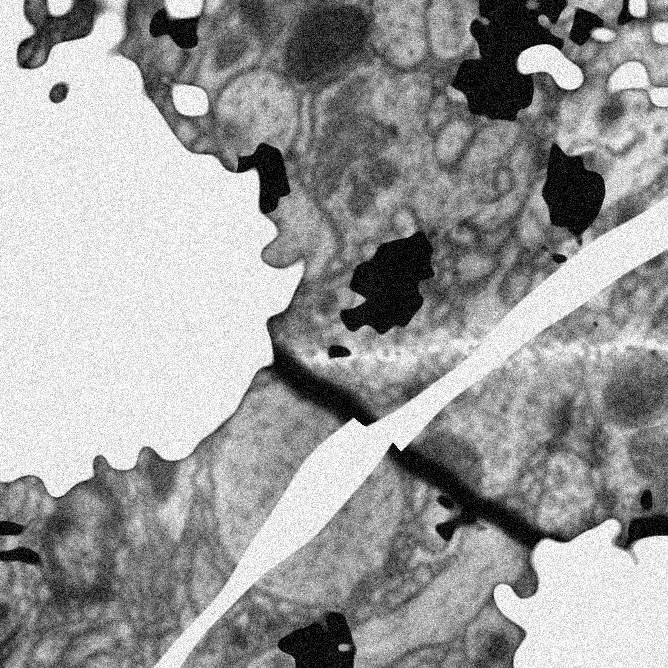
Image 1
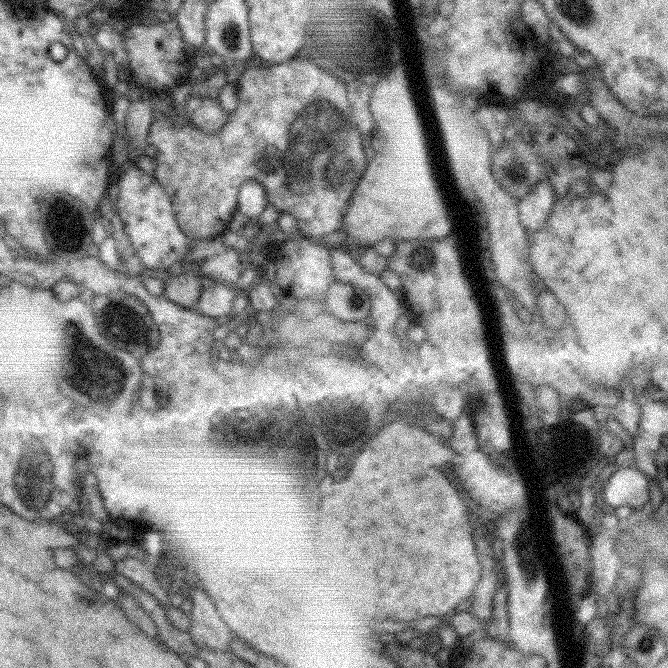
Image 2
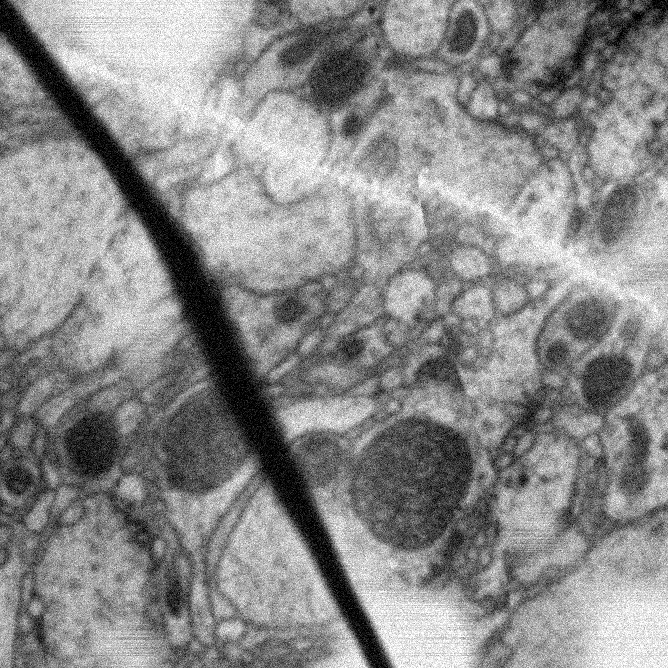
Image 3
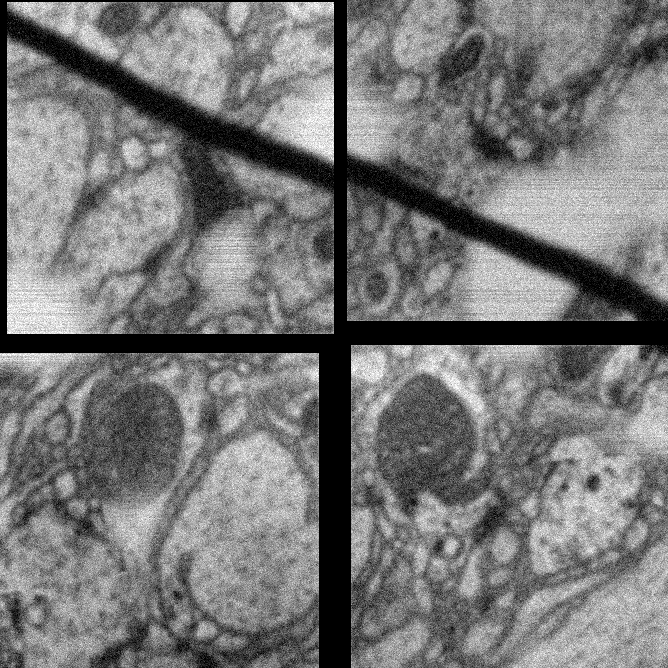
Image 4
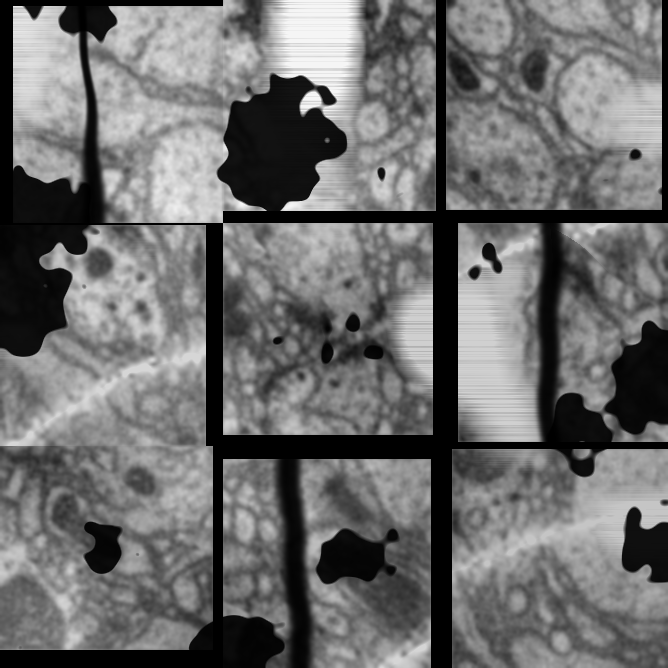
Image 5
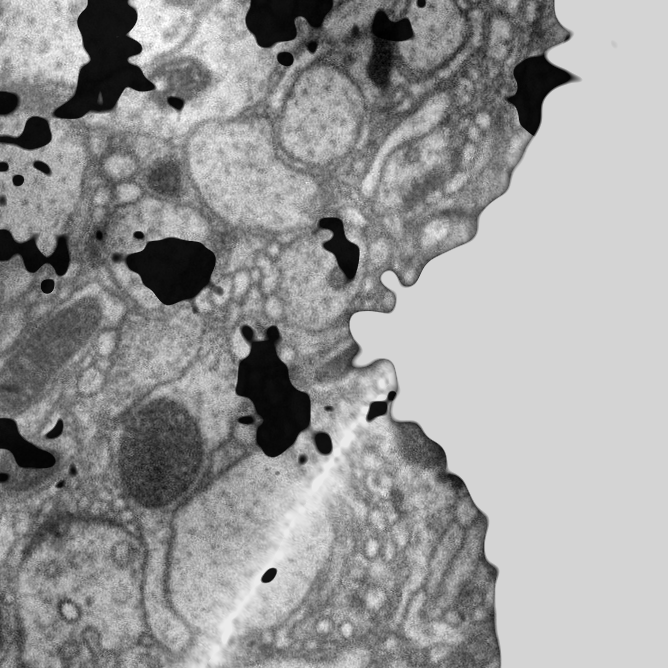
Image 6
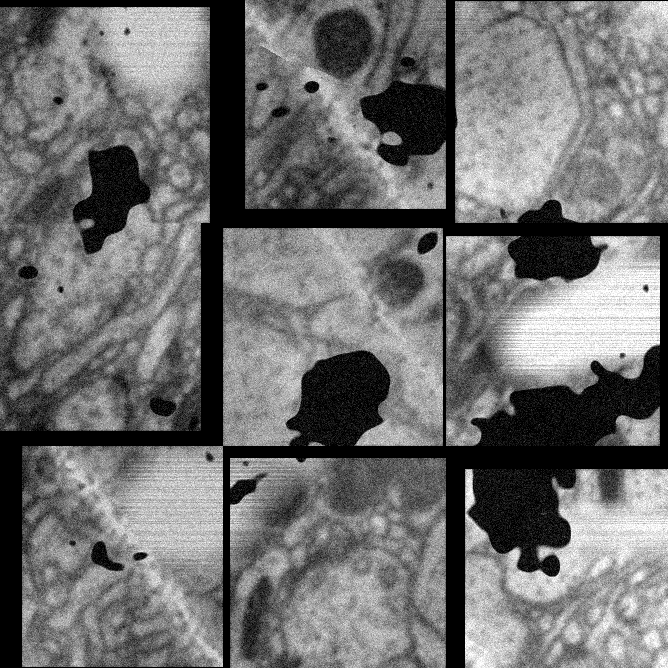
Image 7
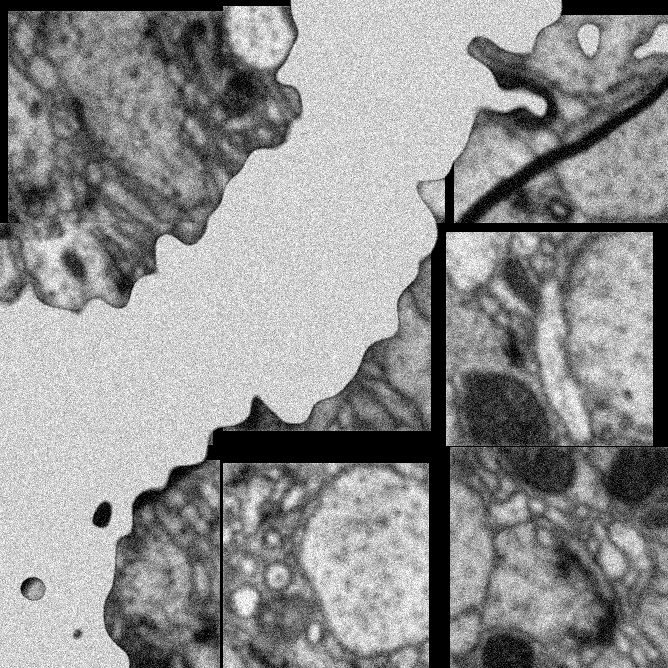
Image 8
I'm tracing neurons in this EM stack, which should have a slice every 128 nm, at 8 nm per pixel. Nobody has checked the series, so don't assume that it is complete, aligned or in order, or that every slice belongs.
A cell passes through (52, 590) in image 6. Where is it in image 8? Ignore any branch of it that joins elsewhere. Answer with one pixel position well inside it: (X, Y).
(544, 594)

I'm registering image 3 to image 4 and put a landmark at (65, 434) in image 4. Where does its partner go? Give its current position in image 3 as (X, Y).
(129, 433)

